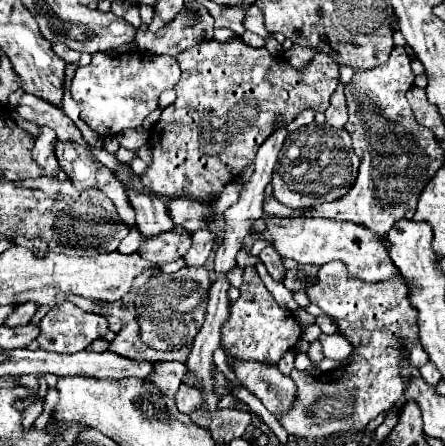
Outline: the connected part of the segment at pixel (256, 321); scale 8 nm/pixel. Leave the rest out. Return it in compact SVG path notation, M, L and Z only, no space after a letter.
M245 267L243 269L243 283L239 287L239 299L235 303L231 303L229 307L229 319L225 321L225 325L221 327L221 347L227 355L227 363L231 367L231 361L261 361L267 365L277 365L279 359L295 347L295 343L301 337L301 327L295 321L291 311L285 311L277 305L277 301L269 295L269 291L265 289L265 285L261 283L257 271L253 267Z

